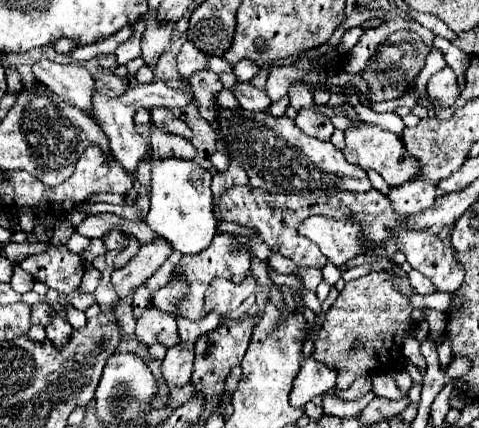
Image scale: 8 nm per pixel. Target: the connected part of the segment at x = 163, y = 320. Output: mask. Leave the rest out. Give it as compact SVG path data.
M148 303L144 313L138 317L136 337L144 345L162 343L162 345L172 347L172 343L176 343L176 339L178 339L176 321L170 315L156 309L152 303Z

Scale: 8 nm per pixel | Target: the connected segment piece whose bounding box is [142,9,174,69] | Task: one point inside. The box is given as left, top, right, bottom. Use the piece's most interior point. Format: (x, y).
(156, 40)

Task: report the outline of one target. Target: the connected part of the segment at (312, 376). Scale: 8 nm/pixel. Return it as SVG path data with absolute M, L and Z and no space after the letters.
M308 357L304 359L290 391L290 405L292 407L304 407L314 397L326 393L332 389L336 381L336 371L328 371L322 363L316 363L316 359Z

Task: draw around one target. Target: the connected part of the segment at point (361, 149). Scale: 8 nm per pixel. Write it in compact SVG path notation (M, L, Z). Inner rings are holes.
M364 125L360 129L350 129L344 135L346 135L346 147L344 147L346 159L350 163L354 163L354 165L360 165L366 171L372 169L372 171L380 173L390 187L404 185L404 183L408 183L408 181L418 177L420 163L406 153L404 143L402 143L402 139L398 135L380 129L380 127L374 127L374 125Z

